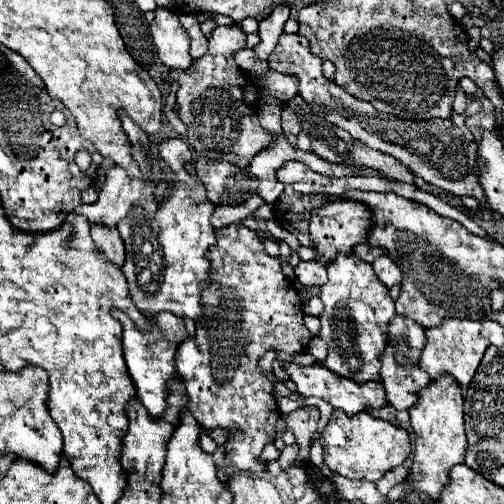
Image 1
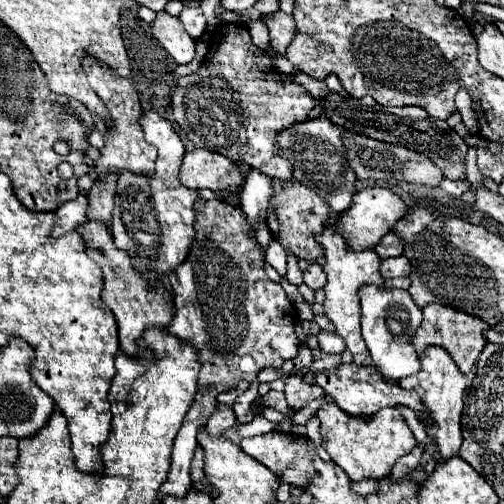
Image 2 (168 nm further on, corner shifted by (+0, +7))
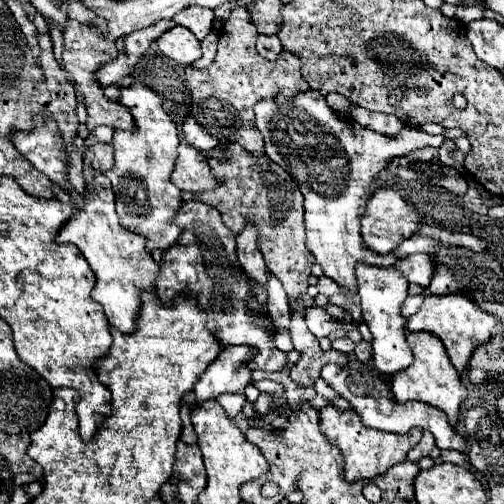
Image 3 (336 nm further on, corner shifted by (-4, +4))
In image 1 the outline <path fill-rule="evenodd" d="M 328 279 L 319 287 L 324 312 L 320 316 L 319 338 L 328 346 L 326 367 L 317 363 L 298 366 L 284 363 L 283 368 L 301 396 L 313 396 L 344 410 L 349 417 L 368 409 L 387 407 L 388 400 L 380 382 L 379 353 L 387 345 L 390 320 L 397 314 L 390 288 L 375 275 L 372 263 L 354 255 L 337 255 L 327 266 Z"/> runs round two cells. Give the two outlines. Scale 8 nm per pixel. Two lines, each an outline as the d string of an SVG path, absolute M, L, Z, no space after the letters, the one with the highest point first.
M337 255L327 266L328 279L319 287L324 312L319 338L328 346L326 367L338 376L364 383L380 381L379 353L387 345L390 320L397 314L390 288L375 275L372 263L354 255Z
M284 363L283 368L295 386L297 386L297 393L301 394L301 396L313 396L313 398L324 400L332 404L335 409L344 410L349 417L359 415L360 412L368 411L368 409L381 409L388 405L385 389L380 381L358 383L352 378L338 376L335 372L331 372L329 368L321 367L317 363L312 366Z

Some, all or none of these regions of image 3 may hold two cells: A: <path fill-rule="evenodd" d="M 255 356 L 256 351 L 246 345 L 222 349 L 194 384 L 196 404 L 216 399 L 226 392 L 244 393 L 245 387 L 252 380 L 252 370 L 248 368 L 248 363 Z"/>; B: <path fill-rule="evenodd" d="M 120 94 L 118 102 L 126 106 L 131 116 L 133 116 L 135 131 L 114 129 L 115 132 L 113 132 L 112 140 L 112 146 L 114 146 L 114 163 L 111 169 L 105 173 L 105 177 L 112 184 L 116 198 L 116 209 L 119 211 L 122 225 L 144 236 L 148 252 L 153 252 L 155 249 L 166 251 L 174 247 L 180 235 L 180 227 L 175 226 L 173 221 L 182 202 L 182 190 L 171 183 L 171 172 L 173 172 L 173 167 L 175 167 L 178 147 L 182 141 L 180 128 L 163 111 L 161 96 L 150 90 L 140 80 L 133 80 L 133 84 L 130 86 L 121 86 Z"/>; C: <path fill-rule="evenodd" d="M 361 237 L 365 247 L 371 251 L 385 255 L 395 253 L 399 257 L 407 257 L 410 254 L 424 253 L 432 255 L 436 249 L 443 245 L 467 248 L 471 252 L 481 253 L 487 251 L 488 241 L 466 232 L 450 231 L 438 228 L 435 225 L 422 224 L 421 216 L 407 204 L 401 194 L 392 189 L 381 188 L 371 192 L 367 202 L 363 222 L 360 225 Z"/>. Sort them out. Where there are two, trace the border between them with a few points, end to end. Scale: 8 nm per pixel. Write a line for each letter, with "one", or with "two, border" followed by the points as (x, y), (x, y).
A: one
B: one
C: two, border (422, 224), (413, 235), (403, 239), (394, 252)

